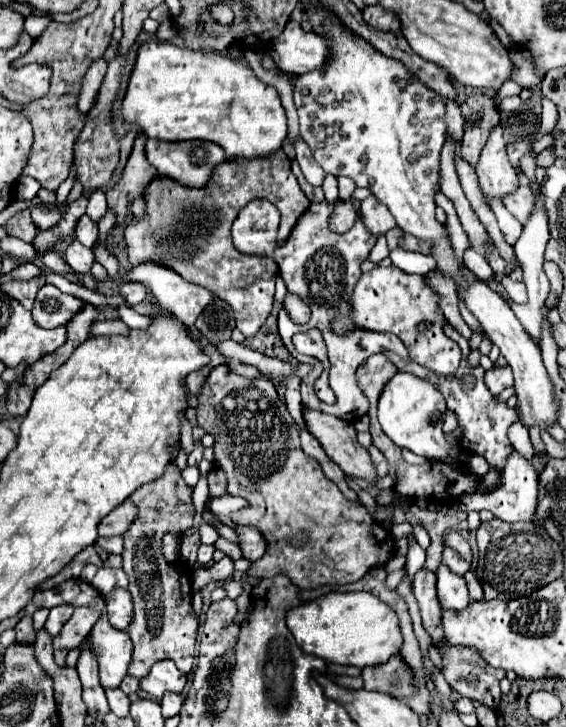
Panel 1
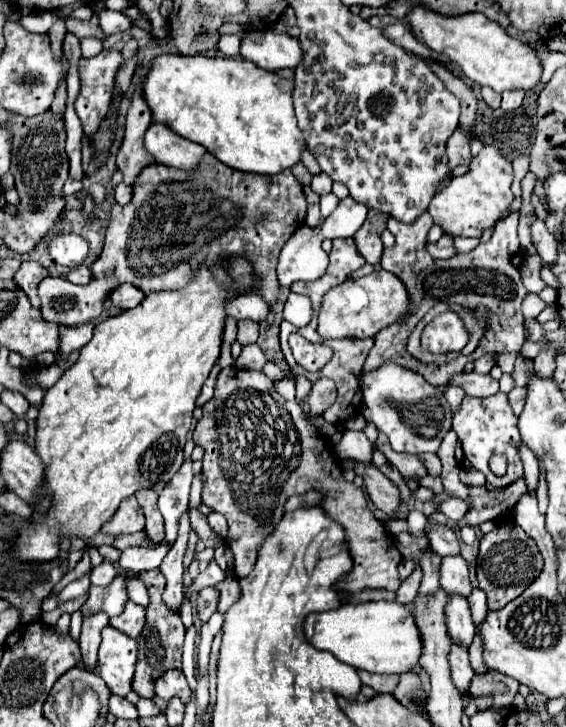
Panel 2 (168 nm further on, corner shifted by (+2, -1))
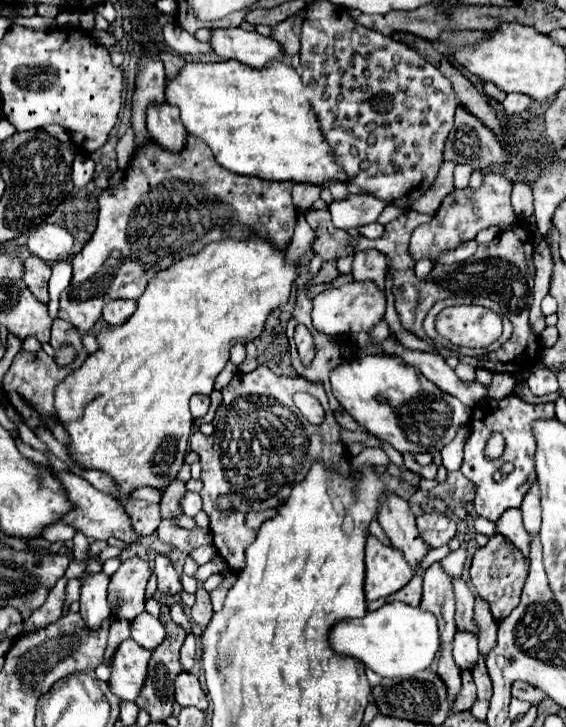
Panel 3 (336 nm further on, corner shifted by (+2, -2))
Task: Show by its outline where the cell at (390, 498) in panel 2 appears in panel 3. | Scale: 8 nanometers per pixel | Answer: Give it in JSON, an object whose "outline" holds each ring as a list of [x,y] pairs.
{"outline":[[[388,495],[380,505],[378,523],[390,539],[392,547],[404,555],[408,565],[412,569],[420,569],[422,559],[430,549],[416,529],[416,517],[408,503],[398,495]]]}

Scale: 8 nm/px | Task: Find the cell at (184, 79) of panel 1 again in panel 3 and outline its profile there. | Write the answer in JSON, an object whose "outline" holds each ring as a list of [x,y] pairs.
{"outline":[[[284,59],[270,61],[262,69],[248,67],[240,61],[186,63],[180,75],[168,81],[166,101],[180,109],[182,123],[188,133],[202,139],[212,149],[214,159],[228,171],[254,175],[268,181],[310,183],[320,187],[328,187],[334,181],[348,183],[346,171],[342,169],[342,165],[336,163],[332,147],[322,135],[316,111],[312,111],[298,71]]]}

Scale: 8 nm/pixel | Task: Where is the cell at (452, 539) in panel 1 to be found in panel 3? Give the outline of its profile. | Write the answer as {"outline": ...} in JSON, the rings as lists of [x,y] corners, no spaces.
{"outline":[[[424,513],[416,517],[418,531],[430,547],[442,547],[456,535],[456,521],[446,513]]]}

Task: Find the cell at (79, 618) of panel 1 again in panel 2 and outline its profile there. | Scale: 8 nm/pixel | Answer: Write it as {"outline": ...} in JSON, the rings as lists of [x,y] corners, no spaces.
{"outline":[[[118,574],[110,586],[90,586],[90,596],[80,608],[82,618],[88,618],[90,614],[96,614],[96,612],[104,612],[108,616],[120,614],[120,610],[124,608],[124,602],[128,600],[124,580],[126,576]]]}

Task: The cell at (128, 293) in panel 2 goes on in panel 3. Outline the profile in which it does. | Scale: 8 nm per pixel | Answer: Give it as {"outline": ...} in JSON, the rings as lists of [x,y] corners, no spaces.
{"outline":[[[116,299],[116,301],[104,305],[102,317],[104,317],[104,321],[106,321],[110,327],[116,327],[116,325],[126,323],[126,321],[130,319],[130,315],[134,313],[134,309],[136,309],[136,301]]]}

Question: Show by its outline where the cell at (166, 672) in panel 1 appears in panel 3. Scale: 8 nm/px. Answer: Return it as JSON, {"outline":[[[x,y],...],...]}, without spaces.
{"outline":[[[180,673],[176,679],[176,703],[182,707],[198,707],[200,711],[208,709],[208,699],[200,681],[192,673]]]}

